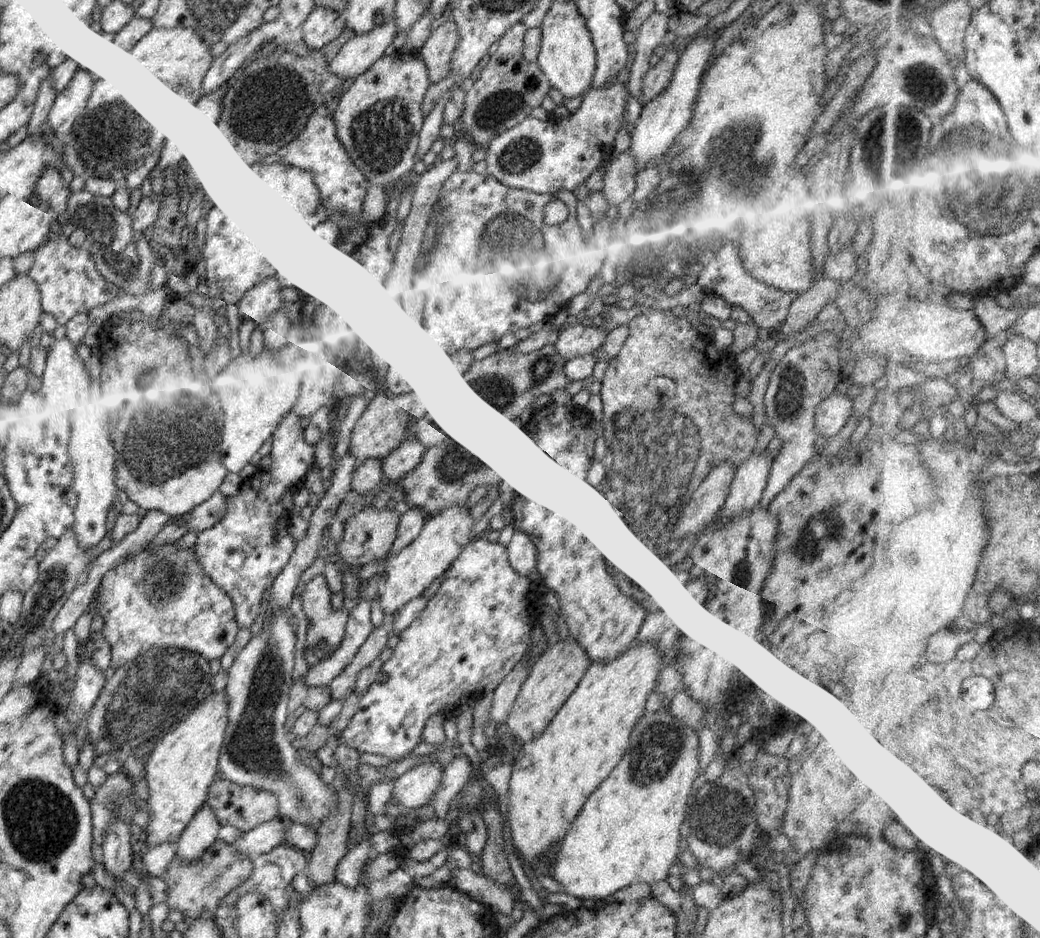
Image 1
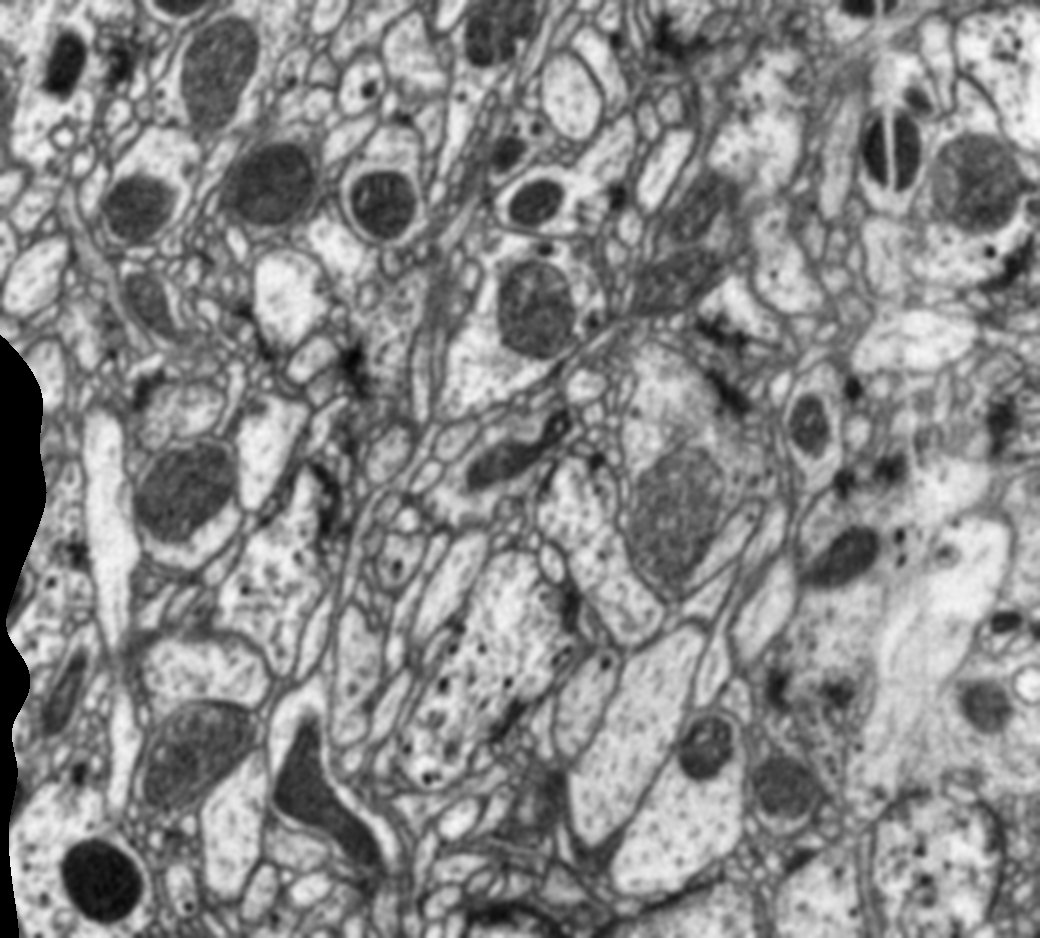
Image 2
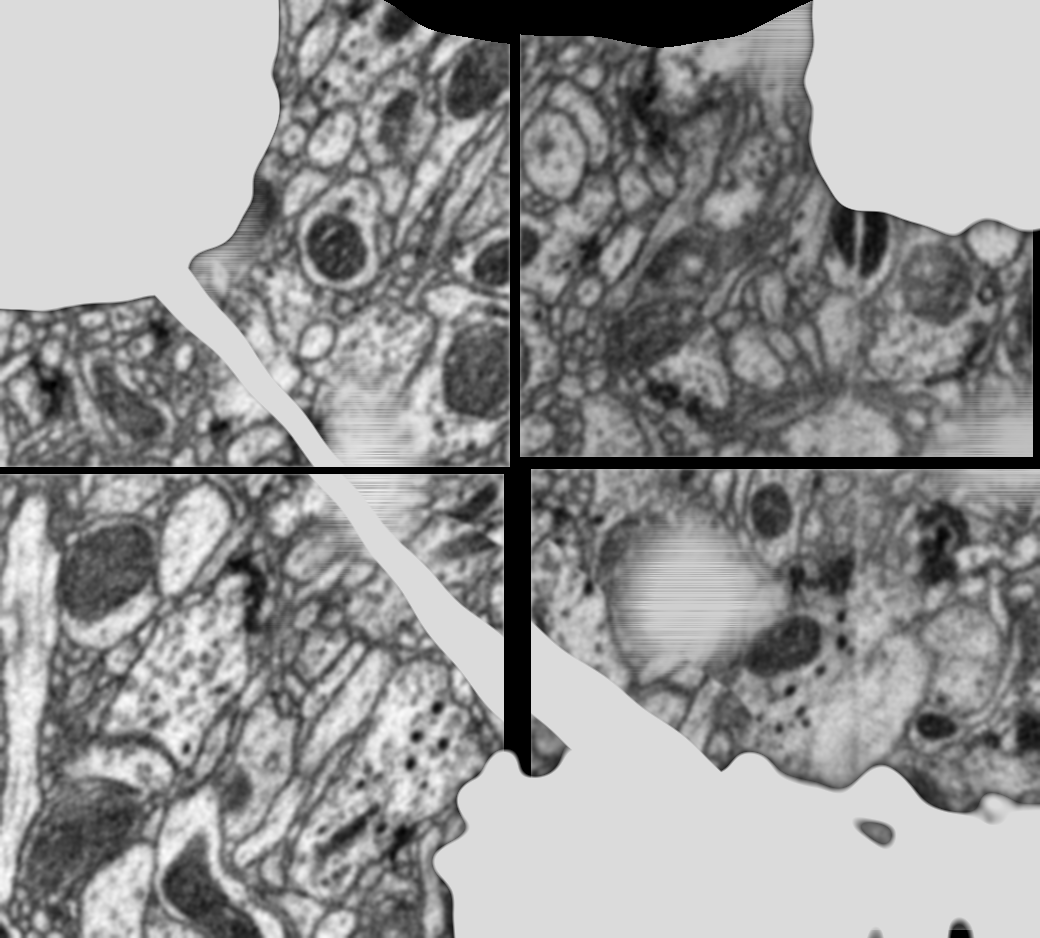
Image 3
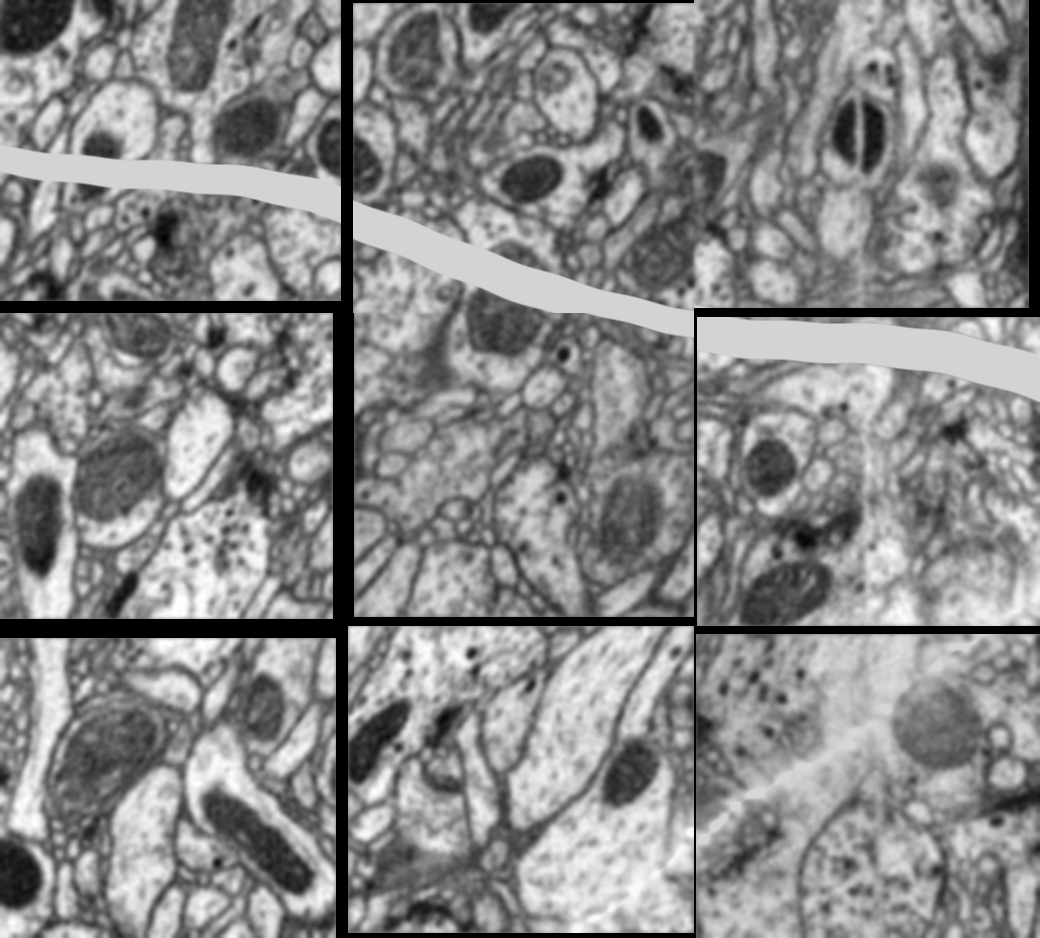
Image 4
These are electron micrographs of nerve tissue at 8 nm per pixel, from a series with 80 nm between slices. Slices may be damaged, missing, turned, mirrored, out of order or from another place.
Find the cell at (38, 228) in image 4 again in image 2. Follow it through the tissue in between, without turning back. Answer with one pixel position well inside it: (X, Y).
(91, 193)

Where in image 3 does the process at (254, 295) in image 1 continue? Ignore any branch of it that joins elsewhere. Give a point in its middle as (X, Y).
(247, 449)

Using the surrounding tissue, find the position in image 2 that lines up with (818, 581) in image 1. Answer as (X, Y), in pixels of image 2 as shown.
(861, 591)

